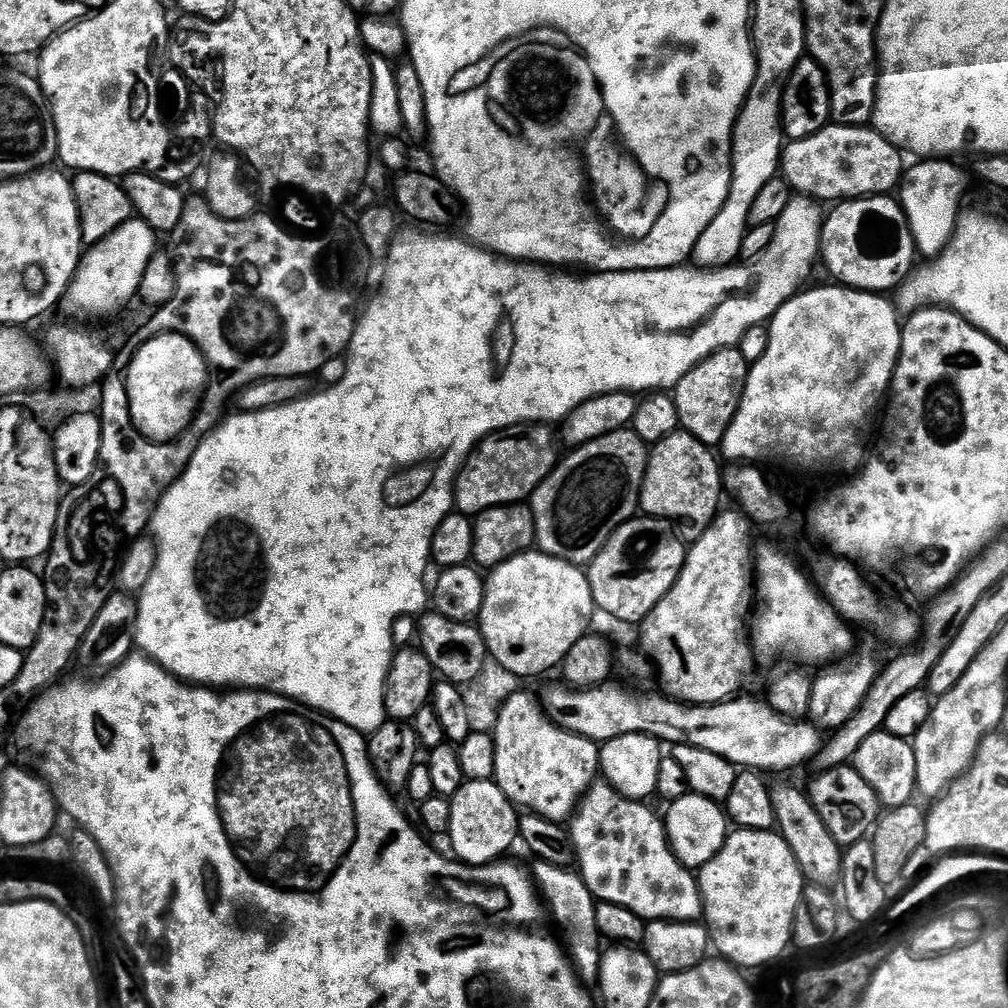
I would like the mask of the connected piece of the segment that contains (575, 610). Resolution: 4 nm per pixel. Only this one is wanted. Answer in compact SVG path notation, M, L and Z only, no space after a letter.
M541 550L521 552L491 569L484 586L484 601L478 617L478 627L484 635L488 655L519 678L540 676L543 672L559 669L560 663L570 654L570 646L578 638L589 635L592 612L597 611L590 590L588 573L583 567L560 560Z

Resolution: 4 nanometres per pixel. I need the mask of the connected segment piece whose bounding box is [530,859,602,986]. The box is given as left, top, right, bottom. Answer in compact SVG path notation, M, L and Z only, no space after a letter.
M537 859L536 865L530 868L530 876L542 897L543 903L552 911L560 932L564 935L563 947L570 957L570 963L577 976L585 985L595 985L600 978L600 958L602 955L602 937L596 921L598 903L592 891L586 886L583 876L571 867L552 864L549 860Z

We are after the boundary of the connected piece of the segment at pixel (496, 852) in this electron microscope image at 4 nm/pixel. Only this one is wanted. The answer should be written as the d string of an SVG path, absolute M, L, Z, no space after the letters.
M469 780L460 787L455 796L451 797L452 813L447 839L452 839L452 848L456 851L457 861L479 866L490 864L501 859L500 856L512 843L518 840L518 808L509 800L508 796L492 780Z

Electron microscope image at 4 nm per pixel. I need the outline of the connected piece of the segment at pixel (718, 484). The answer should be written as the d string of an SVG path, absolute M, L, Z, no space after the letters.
M678 430L666 438L662 438L662 442L651 445L646 474L640 491L639 511L645 516L658 516L661 520L671 520L673 522L684 520L681 524L678 524L679 535L688 542L695 540L701 532L706 531L715 521L722 508L720 496L725 495L722 467L720 468L716 456L712 452L715 451L709 445L702 443L701 440L694 438L689 432L683 430Z

